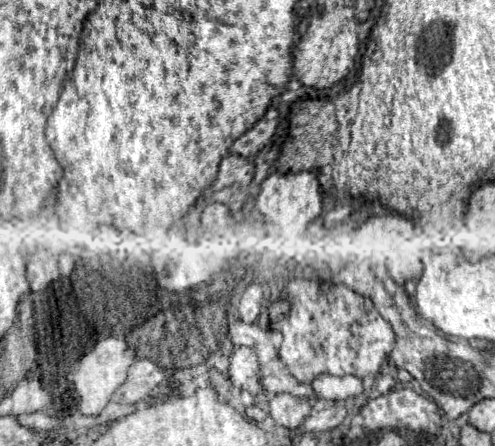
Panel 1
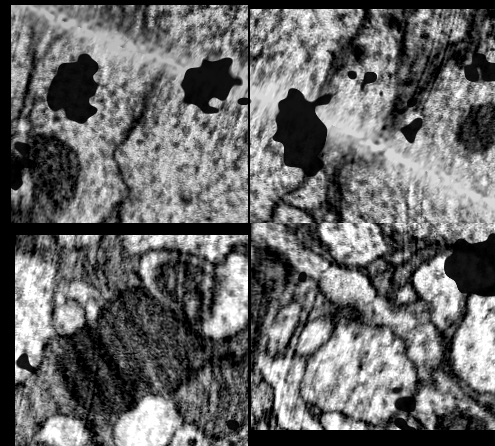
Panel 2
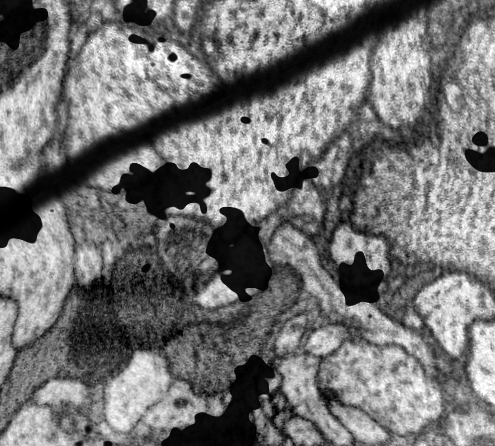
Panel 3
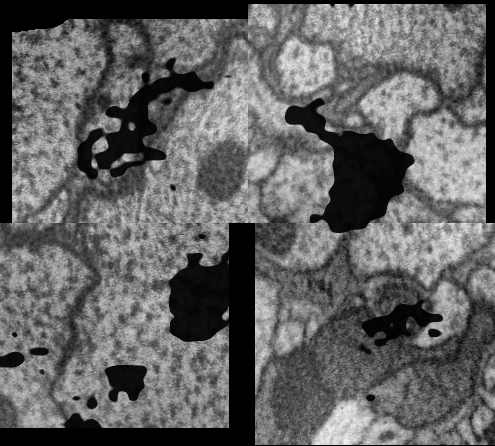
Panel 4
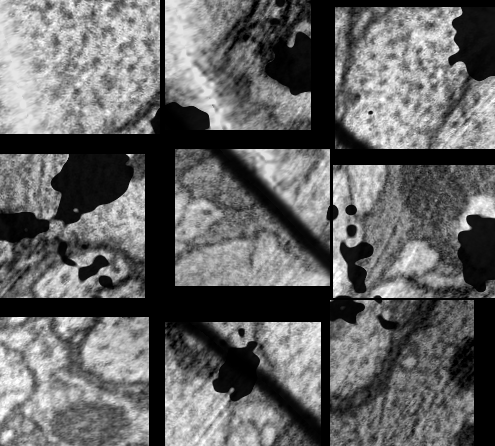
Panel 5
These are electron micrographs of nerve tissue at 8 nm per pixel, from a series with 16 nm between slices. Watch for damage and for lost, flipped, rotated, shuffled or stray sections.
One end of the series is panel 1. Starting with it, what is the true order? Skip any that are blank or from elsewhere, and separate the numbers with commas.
1, 5, 2, 4, 3

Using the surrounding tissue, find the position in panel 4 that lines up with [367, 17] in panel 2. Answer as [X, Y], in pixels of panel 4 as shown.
[110, 65]

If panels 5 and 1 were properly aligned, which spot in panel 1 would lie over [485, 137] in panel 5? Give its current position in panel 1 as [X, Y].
[96, 123]

